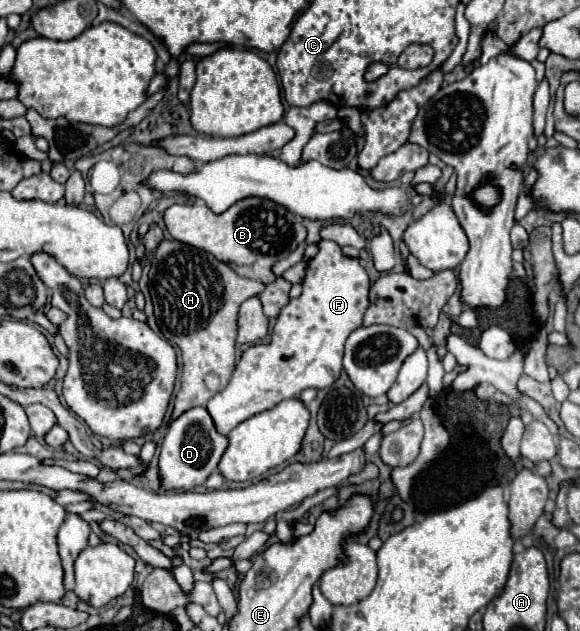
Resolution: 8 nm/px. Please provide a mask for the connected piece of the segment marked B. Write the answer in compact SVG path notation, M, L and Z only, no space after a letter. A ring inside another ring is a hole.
M256 196L238 200L220 216L216 216L206 204L202 204L200 208L194 204L172 204L164 212L164 224L174 240L210 252L218 260L226 262L236 274L262 280L264 284L270 284L274 280L270 266L276 260L286 258L298 244L306 240L306 228L300 216L292 214L288 208L272 200Z

